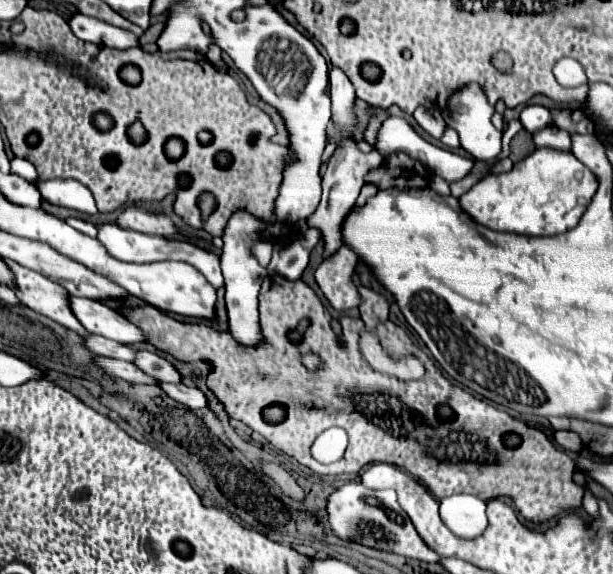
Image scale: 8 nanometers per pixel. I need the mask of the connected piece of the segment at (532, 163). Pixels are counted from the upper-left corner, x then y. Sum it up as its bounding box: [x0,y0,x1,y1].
[459,148,597,236]

